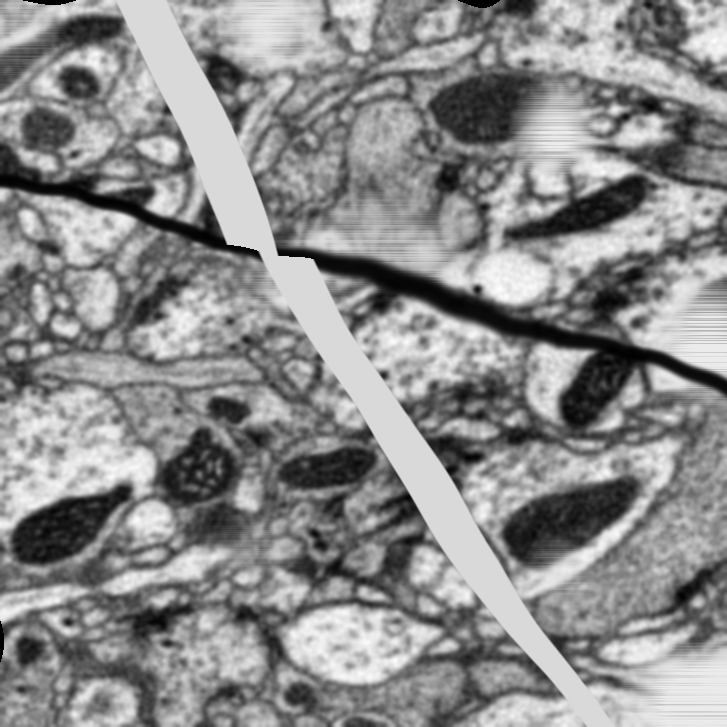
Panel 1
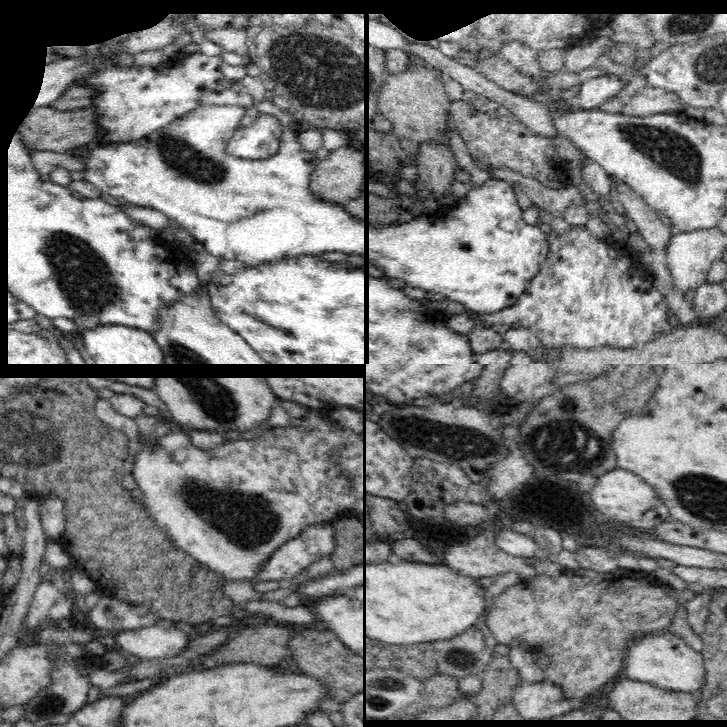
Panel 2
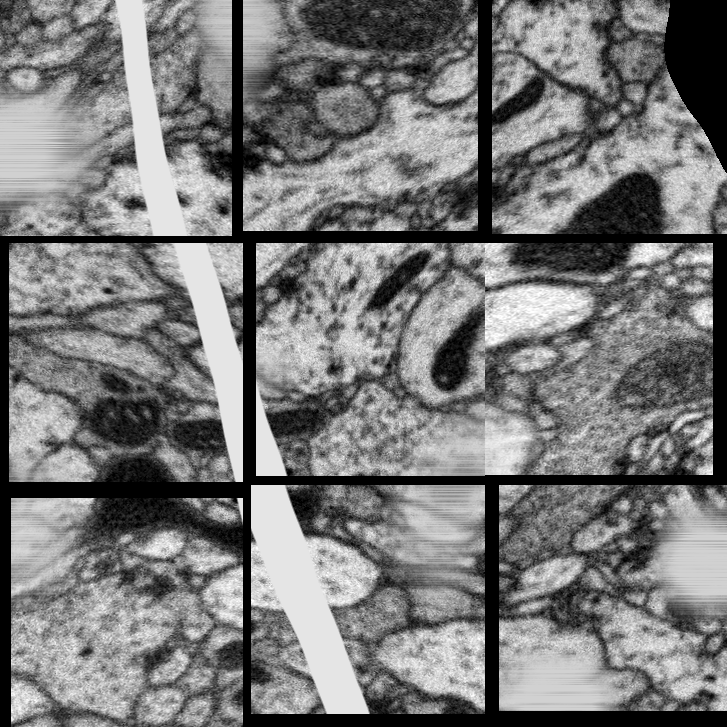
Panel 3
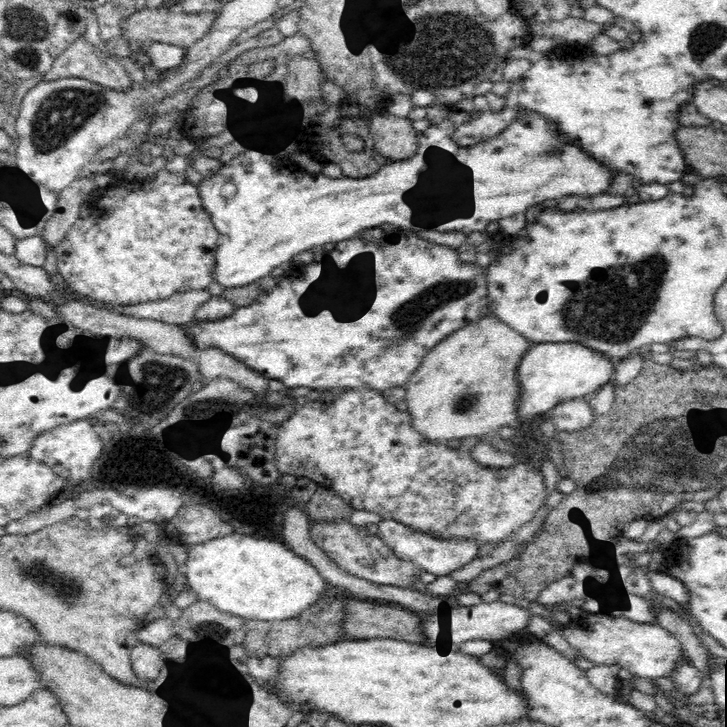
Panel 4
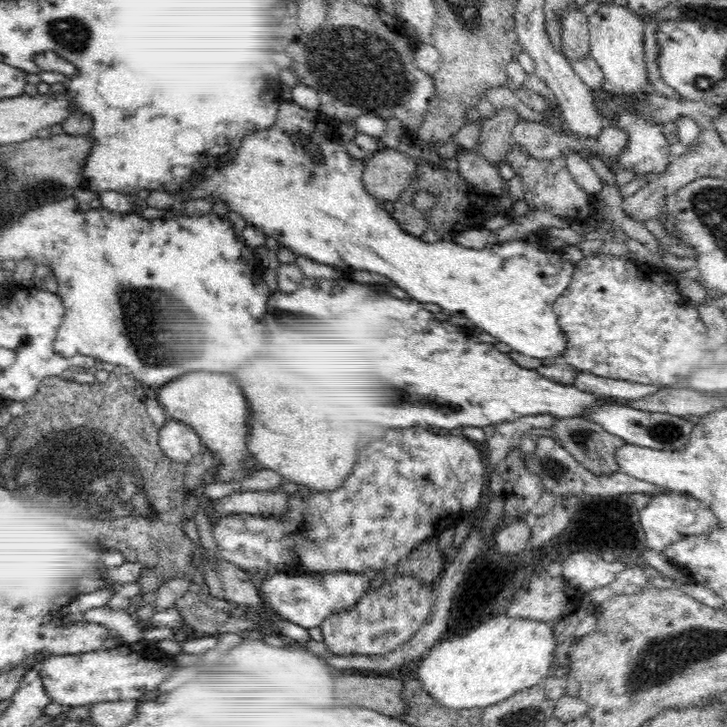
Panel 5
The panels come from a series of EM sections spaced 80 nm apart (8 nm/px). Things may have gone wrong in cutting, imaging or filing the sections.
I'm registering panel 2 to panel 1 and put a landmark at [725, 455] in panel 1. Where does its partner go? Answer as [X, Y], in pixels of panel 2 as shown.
[78, 443]

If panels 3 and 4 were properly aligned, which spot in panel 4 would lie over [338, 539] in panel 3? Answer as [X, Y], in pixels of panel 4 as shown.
[292, 547]

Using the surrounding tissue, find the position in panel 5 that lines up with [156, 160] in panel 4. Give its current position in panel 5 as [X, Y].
[624, 251]

